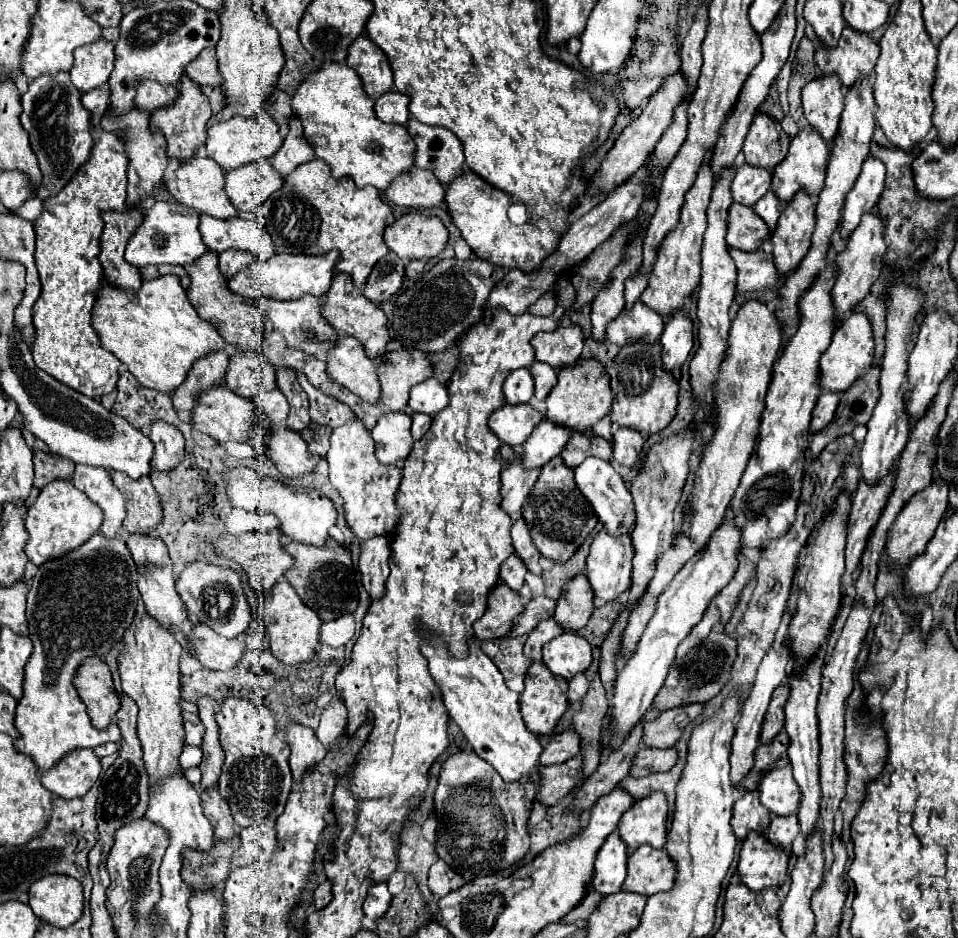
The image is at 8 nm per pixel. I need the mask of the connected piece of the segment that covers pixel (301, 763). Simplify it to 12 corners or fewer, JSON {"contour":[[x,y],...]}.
{"contour":[[287,726],[295,788],[325,748],[311,728]]}

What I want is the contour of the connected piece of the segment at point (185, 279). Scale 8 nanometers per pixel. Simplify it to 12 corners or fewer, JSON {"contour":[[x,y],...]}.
{"contour":[[159,266],[157,272],[175,274],[185,290],[189,288],[189,276],[183,266]]}

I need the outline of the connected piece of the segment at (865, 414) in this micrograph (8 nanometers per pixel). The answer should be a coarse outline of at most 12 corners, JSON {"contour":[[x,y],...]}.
{"contour":[[879,368],[839,394],[831,424],[813,432],[811,460],[855,426],[867,424],[879,400]]}

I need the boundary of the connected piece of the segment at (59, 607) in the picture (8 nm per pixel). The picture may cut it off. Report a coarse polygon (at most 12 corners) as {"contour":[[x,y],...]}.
{"contour":[[97,532],[39,566],[15,748],[121,742],[73,678],[133,624],[135,560]]}

